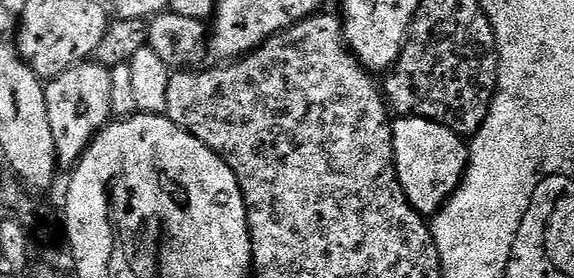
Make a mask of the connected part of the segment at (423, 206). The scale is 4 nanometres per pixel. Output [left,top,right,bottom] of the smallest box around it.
[392,117,469,216]

